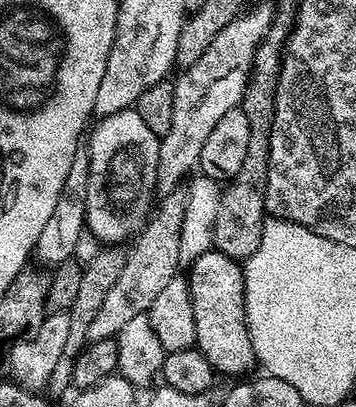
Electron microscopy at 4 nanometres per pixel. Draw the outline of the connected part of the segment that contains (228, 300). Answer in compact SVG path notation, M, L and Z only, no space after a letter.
M211 250L209 252L206 252L204 254L200 254L198 258L194 261L194 263L188 268L188 273L190 273L190 276L188 275L188 283L190 285L190 297L194 299L194 317L196 318L196 338L194 339L195 345L199 352L202 352L204 354L204 358L208 358L208 362L212 362L212 366L214 367L215 373L221 374L222 372L226 376L238 376L241 377L243 374L241 372L246 372L249 370L250 367L255 367L256 361L254 359L254 347L252 346L252 338L250 337L250 331L248 330L248 326L246 325L246 274L243 268L243 265L239 263L237 260L233 260L231 256L225 256L223 252L219 252L217 250Z

